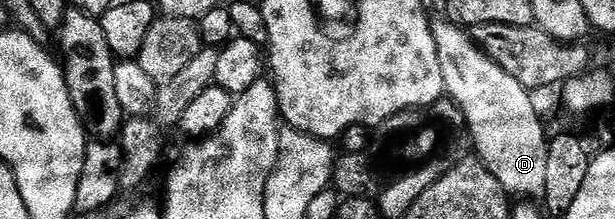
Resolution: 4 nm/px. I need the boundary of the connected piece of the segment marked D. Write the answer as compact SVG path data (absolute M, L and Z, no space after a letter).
M442 21L434 22L432 29L435 49L439 53L439 69L443 69L445 95L453 98L465 114L469 135L477 150L474 151L476 158L510 196L540 200L547 181L549 145L529 88L519 85L511 73L495 65L487 53L477 48L477 42L466 28Z

